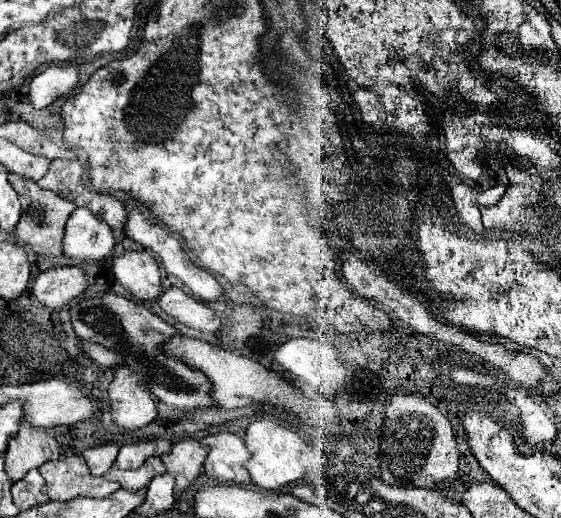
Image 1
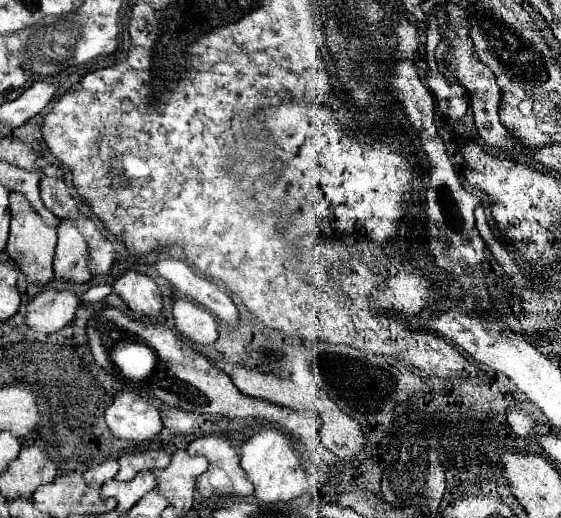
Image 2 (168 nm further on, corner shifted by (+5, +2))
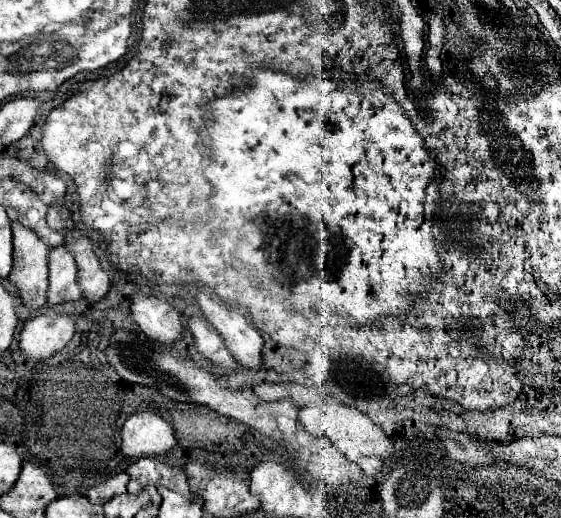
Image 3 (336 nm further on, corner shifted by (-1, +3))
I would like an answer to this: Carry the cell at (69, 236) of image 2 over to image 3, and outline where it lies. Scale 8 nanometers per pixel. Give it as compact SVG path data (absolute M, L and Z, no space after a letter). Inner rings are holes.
M65 246L49 250L49 288L47 288L47 306L57 306L63 302L73 302L81 298L77 284L77 264L71 252Z

